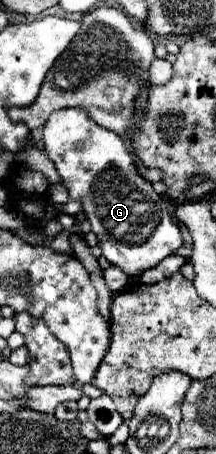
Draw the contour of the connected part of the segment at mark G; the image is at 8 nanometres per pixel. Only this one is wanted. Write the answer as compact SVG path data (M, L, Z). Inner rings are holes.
M60 109L54 111L44 123L42 143L44 151L56 165L62 185L68 189L68 197L82 203L82 211L98 237L98 245L102 247L102 255L112 265L118 265L130 273L130 277L138 277L142 271L158 265L164 257L172 255L182 245L182 233L174 217L174 203L166 195L156 193L152 183L140 175L136 153L126 149L126 143L120 135L94 123L84 109Z

